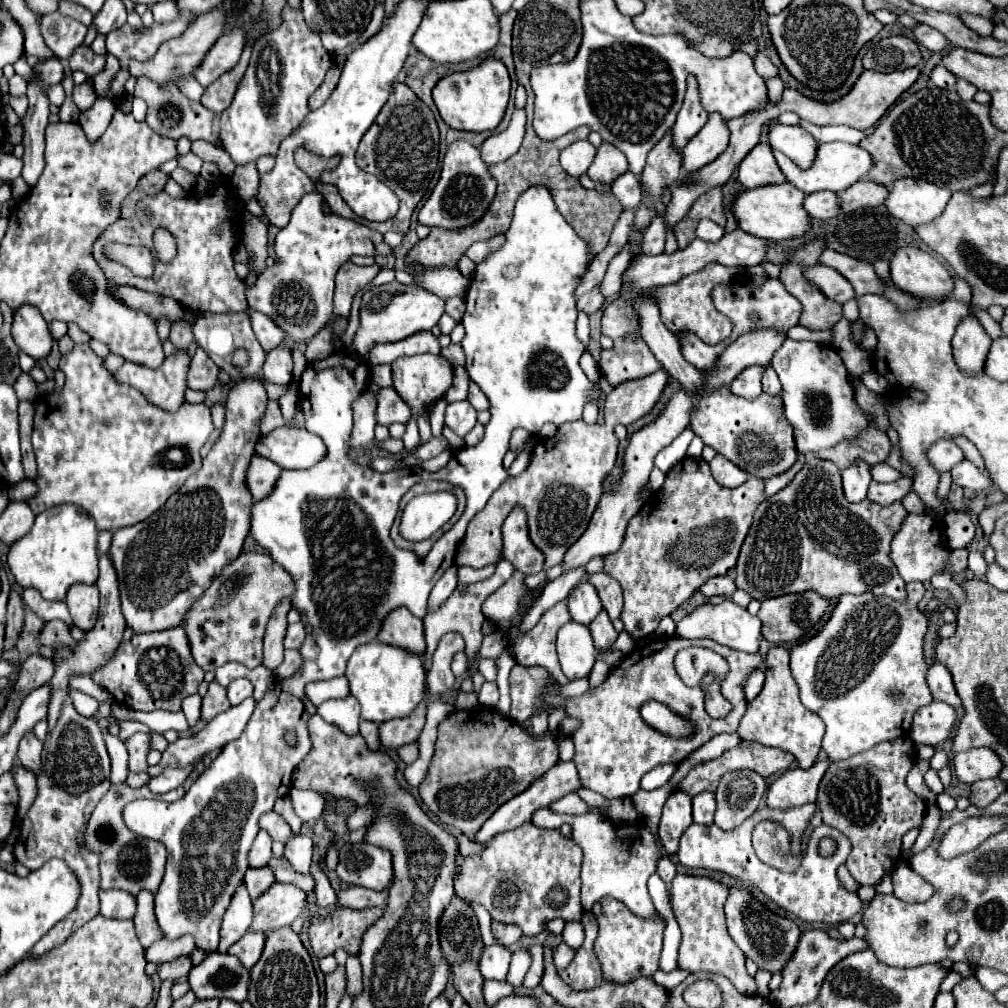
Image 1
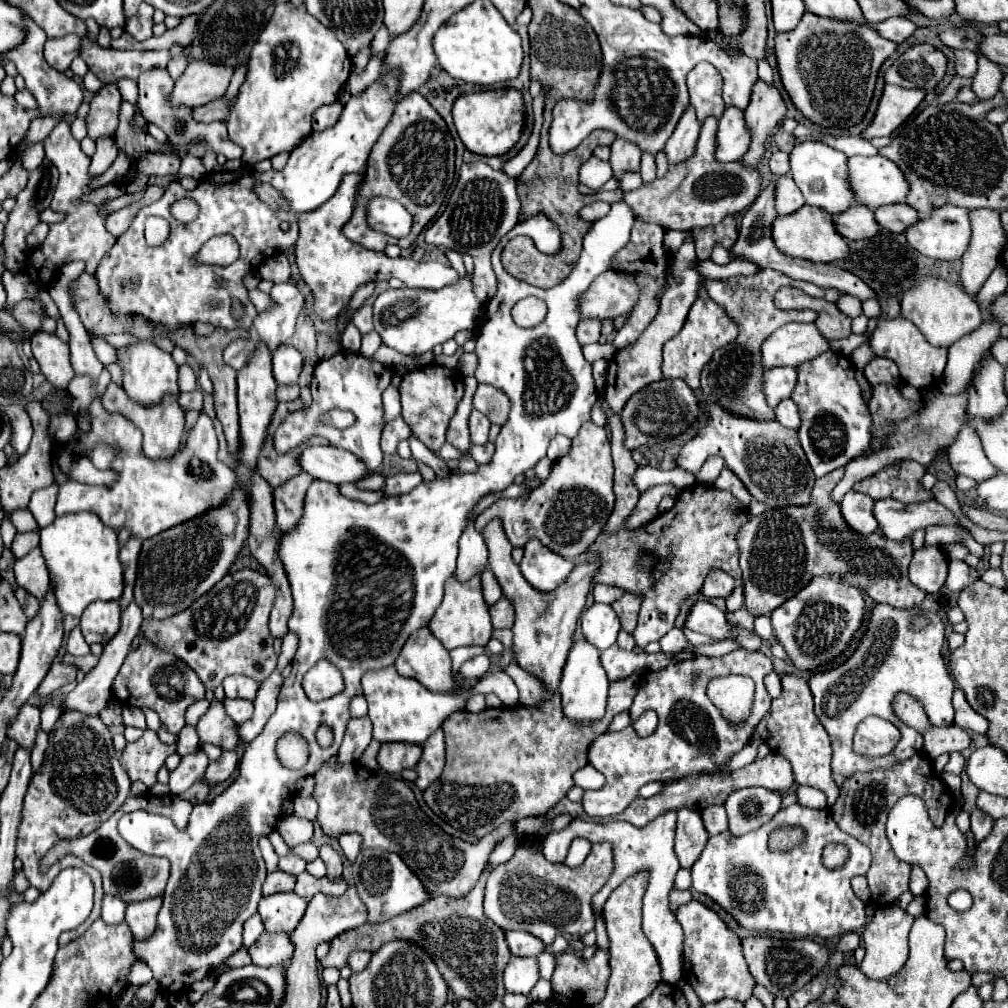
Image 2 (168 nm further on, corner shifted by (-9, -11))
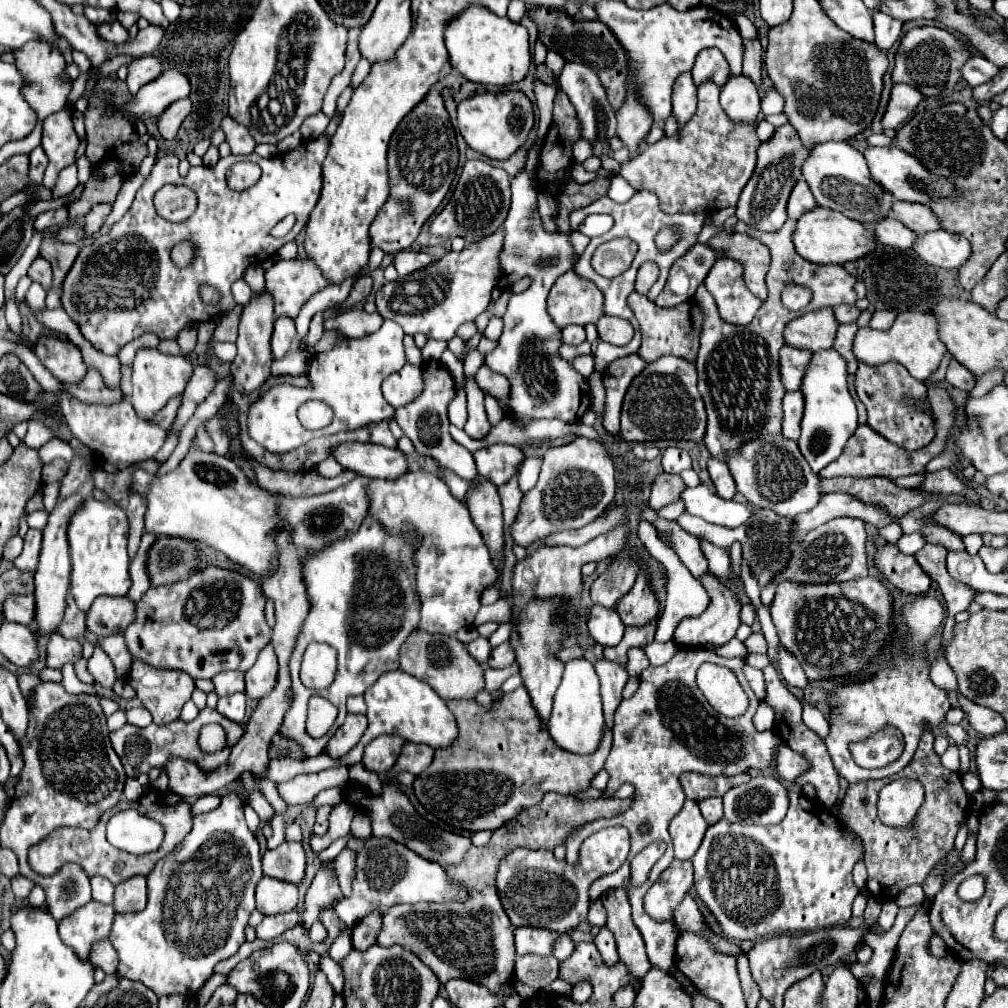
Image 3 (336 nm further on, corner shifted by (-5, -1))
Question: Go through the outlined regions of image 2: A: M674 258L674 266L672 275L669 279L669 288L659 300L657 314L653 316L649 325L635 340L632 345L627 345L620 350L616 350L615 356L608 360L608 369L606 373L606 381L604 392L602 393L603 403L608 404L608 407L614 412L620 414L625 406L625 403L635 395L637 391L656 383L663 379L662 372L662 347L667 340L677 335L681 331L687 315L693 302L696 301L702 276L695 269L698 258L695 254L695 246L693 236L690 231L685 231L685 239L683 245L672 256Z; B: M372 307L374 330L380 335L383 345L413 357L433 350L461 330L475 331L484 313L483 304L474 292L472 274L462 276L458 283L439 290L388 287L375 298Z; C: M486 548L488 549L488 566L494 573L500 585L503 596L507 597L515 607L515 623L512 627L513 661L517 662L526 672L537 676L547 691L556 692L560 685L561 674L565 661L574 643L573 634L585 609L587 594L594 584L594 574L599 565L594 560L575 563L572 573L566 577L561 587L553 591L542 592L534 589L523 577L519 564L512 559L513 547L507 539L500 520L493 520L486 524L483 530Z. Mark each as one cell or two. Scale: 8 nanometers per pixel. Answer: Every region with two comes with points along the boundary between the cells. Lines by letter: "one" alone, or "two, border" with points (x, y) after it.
A: one
B: one
C: one

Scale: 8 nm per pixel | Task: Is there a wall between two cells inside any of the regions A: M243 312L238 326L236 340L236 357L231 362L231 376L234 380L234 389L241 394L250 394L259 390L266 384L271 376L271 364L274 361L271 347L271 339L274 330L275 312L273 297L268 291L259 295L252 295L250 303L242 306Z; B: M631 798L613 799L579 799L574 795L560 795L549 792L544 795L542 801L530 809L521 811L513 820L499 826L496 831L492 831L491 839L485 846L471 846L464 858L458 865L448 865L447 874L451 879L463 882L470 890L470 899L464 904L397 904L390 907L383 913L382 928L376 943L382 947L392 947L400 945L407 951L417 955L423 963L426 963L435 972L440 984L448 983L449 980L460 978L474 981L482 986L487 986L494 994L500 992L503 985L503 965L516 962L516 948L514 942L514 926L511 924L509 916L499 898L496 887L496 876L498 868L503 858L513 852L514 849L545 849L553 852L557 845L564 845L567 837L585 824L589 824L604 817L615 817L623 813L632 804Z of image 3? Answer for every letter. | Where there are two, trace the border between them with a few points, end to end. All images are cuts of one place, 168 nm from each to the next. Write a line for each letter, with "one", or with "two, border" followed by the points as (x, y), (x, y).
A: one
B: one

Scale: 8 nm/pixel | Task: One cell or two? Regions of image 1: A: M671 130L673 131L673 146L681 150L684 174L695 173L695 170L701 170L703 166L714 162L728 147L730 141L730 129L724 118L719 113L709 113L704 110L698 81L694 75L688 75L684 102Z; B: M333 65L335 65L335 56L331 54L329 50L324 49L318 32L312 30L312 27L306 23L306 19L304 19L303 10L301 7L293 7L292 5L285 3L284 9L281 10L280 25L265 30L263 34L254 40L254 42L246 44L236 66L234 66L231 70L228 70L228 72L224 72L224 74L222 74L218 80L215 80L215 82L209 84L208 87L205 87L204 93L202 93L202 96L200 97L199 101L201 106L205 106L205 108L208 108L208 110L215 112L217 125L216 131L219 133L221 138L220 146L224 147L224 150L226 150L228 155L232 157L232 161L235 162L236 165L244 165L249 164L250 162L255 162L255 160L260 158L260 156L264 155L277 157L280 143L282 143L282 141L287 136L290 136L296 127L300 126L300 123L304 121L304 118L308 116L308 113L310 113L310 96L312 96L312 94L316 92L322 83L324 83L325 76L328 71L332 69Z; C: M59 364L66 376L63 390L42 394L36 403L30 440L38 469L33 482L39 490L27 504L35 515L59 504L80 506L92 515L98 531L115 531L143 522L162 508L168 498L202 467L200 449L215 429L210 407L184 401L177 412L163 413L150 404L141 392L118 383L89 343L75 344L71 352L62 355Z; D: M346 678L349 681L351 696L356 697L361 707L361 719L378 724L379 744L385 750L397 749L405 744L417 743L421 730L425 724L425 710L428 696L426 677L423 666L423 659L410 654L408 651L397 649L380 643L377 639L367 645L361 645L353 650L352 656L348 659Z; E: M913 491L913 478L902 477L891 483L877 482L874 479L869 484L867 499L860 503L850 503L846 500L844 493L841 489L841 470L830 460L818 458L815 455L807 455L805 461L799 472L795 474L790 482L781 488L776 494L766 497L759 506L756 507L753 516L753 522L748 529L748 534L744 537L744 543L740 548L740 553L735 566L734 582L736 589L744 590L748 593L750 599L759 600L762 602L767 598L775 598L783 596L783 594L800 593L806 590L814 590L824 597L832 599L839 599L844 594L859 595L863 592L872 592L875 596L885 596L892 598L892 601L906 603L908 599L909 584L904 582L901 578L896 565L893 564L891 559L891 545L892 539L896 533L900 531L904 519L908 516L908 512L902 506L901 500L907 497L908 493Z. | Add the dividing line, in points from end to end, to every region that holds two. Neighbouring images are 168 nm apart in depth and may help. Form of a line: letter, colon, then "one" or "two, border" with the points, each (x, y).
A: two, border (709, 113), (702, 127), (681, 150)
B: two, border (253, 42), (248, 63), (237, 83), (231, 102), (216, 116)
C: one
D: two, border (425, 700), (406, 717), (393, 718), (379, 725)
E: two, border (867, 499), (885, 506), (894, 501), (900, 502)

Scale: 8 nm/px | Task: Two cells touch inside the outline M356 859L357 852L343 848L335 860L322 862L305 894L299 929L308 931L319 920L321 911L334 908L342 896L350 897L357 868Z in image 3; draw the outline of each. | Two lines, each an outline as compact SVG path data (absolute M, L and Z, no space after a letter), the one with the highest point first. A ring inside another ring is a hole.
M343 848L339 856L331 861L337 874L338 886L345 898L352 894L352 881L354 881L357 868L356 859L357 852Z
M331 861L322 862L318 870L305 894L305 908L300 914L299 929L306 931L319 920L321 911L334 908L334 904L342 899L342 891L338 886L337 874Z

